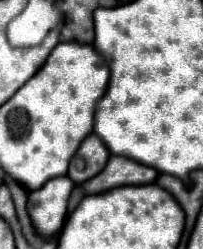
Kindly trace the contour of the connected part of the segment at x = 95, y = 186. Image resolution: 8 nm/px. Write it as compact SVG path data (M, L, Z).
M110 156L106 168L86 180L84 184L78 184L84 194L102 194L116 186L132 186L132 184L152 184L156 180L158 172L154 168L146 168L134 160L126 160L122 156Z

